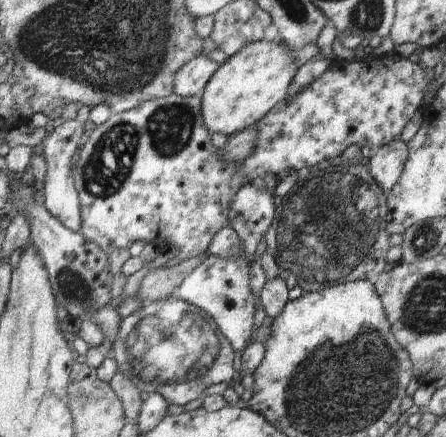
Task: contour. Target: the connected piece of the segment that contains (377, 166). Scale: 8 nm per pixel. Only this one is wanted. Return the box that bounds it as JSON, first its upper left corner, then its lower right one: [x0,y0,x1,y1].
[365,139,408,193]

